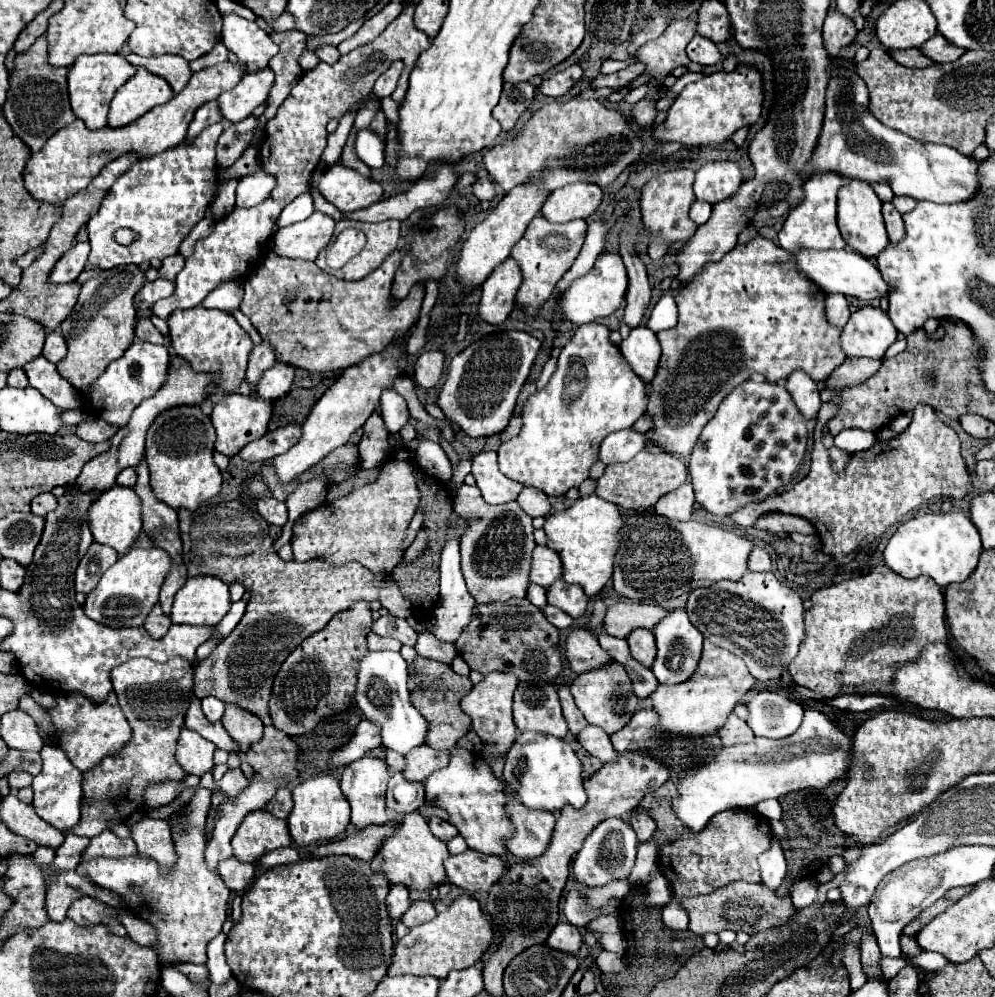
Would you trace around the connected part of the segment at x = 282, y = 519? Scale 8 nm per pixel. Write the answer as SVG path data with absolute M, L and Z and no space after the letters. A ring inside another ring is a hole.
M261 498L257 502L257 512L275 526L283 526L287 522L287 506L275 498Z

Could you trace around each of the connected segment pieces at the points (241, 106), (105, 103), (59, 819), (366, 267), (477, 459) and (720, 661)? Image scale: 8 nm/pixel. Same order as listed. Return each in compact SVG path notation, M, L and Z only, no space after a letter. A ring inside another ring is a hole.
M269 68L257 74L245 74L233 90L223 92L217 98L221 116L229 122L241 122L267 100L271 84L273 84L273 72Z
M95 54L95 56L79 56L75 64L69 68L69 100L77 118L85 122L87 128L97 130L107 126L107 112L113 100L113 94L119 86L127 82L135 74L135 66L131 66L121 54Z
M45 744L41 750L43 758L43 770L41 774L33 778L31 787L33 788L34 798L32 805L39 818L49 822L61 832L71 830L79 818L81 818L81 798L83 798L83 772L77 770L67 754L58 746Z
M341 220L341 222L337 222L335 232L341 232L347 226L363 230L365 236L367 236L367 244L343 268L333 270L333 268L327 266L325 272L331 274L331 276L335 276L335 278L343 278L343 280L361 280L367 274L371 274L375 268L379 268L381 262L399 246L401 222L399 220L385 220L385 222L369 224L369 222Z
M481 452L473 456L473 476L477 480L477 488L483 494L487 504L505 504L517 498L523 484L507 478L497 468L497 452Z
M703 642L703 656L697 672L683 684L677 686L659 686L649 698L653 710L657 710L657 730L661 734L677 734L677 736L705 736L717 732L727 716L733 712L733 706L741 702L743 694L755 686L755 678L749 674L745 662L723 650L721 646Z

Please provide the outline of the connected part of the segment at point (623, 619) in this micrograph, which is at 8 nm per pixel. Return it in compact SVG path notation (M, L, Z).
M615 602L613 606L607 606L605 620L599 630L615 638L625 638L635 628L651 630L665 614L667 614L665 608L653 606L653 604Z

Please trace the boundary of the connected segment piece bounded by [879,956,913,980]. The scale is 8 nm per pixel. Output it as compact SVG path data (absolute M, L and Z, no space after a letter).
M883 958L879 960L879 970L881 970L881 978L884 980L891 980L897 975L897 972L903 966L913 966L911 962L907 962L905 958Z

